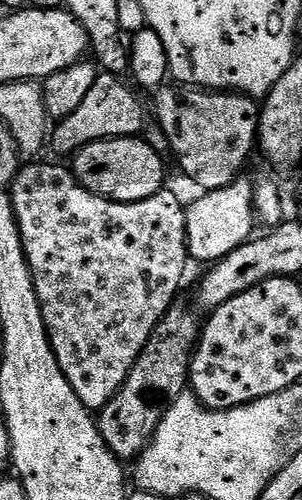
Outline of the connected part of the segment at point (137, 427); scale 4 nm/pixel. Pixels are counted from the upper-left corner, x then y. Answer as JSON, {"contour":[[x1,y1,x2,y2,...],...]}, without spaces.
{"contour":[[181,304,169,306,155,331,151,331,151,339,147,339,139,359,135,359,121,390,96,414,97,430,101,432,103,443,107,443,122,463,132,462,141,456,171,403,186,392,189,364,193,362,193,351,201,340,203,321,196,308,188,309]]}

